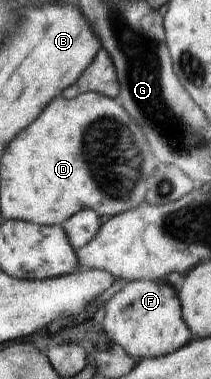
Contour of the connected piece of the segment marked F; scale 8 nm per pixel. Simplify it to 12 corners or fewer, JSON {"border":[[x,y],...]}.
{"border":[[131,281],[105,305],[103,329],[136,362],[191,333],[177,288]]}

